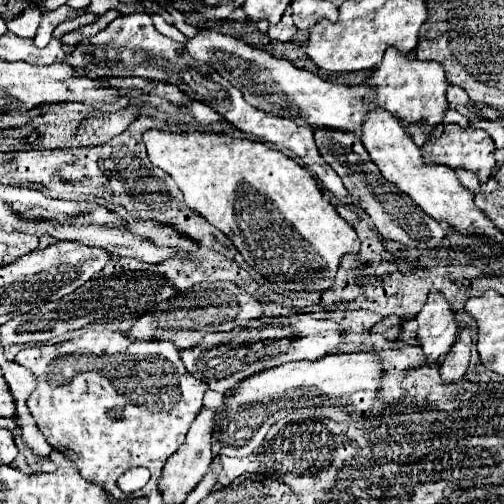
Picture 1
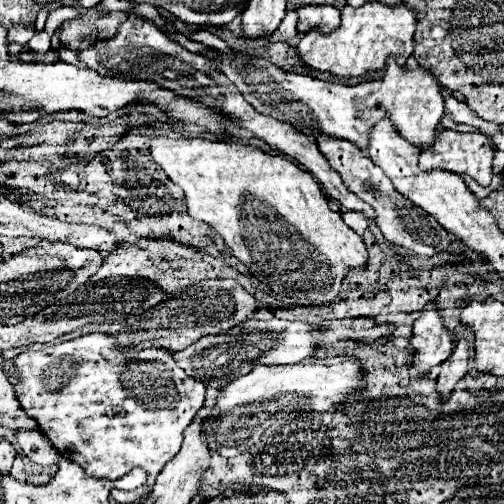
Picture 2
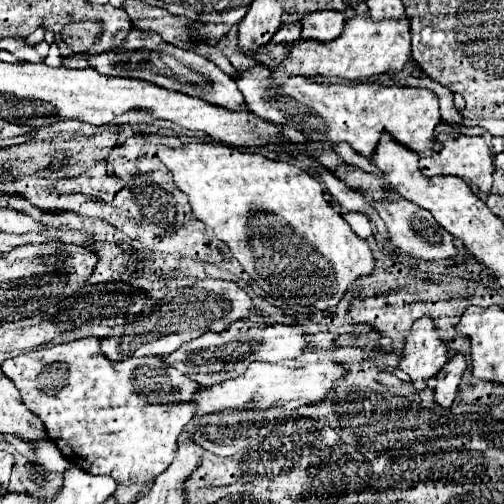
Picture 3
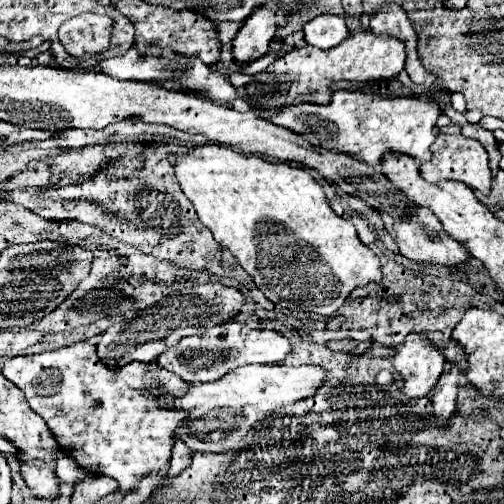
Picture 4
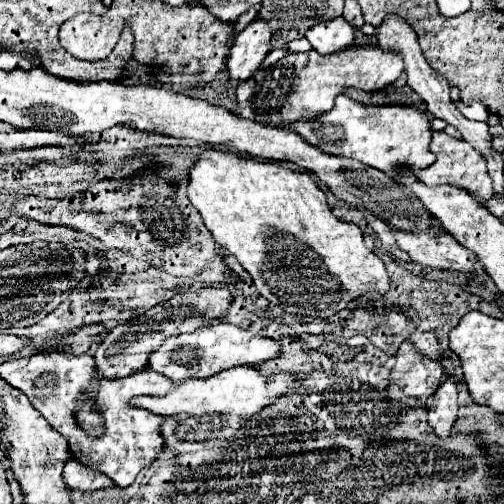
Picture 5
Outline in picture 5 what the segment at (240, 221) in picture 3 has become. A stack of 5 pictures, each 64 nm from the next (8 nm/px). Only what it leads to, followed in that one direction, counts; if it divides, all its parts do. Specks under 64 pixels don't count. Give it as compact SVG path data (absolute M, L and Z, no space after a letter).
M206 150L198 164L190 170L188 198L200 212L214 240L252 276L258 294L280 306L286 314L330 318L366 292L376 290L386 294L390 288L390 276L384 262L364 246L362 230L356 224L340 222L332 216L326 194L318 188L310 174L292 172L290 168L274 162L242 160L228 152Z

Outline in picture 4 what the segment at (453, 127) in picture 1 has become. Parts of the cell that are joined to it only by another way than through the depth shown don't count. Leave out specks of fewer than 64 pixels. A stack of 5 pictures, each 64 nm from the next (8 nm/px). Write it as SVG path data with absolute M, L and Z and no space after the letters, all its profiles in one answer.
M440 132L436 136L434 144L430 146L430 150L434 154L432 160L428 164L420 166L420 174L426 182L434 184L434 182L440 182L440 180L458 180L458 182L466 184L468 188L482 192L484 196L490 194L492 174L490 174L490 168L488 168L488 154L480 146L480 142L464 138L462 134L460 136L448 136L448 134Z

